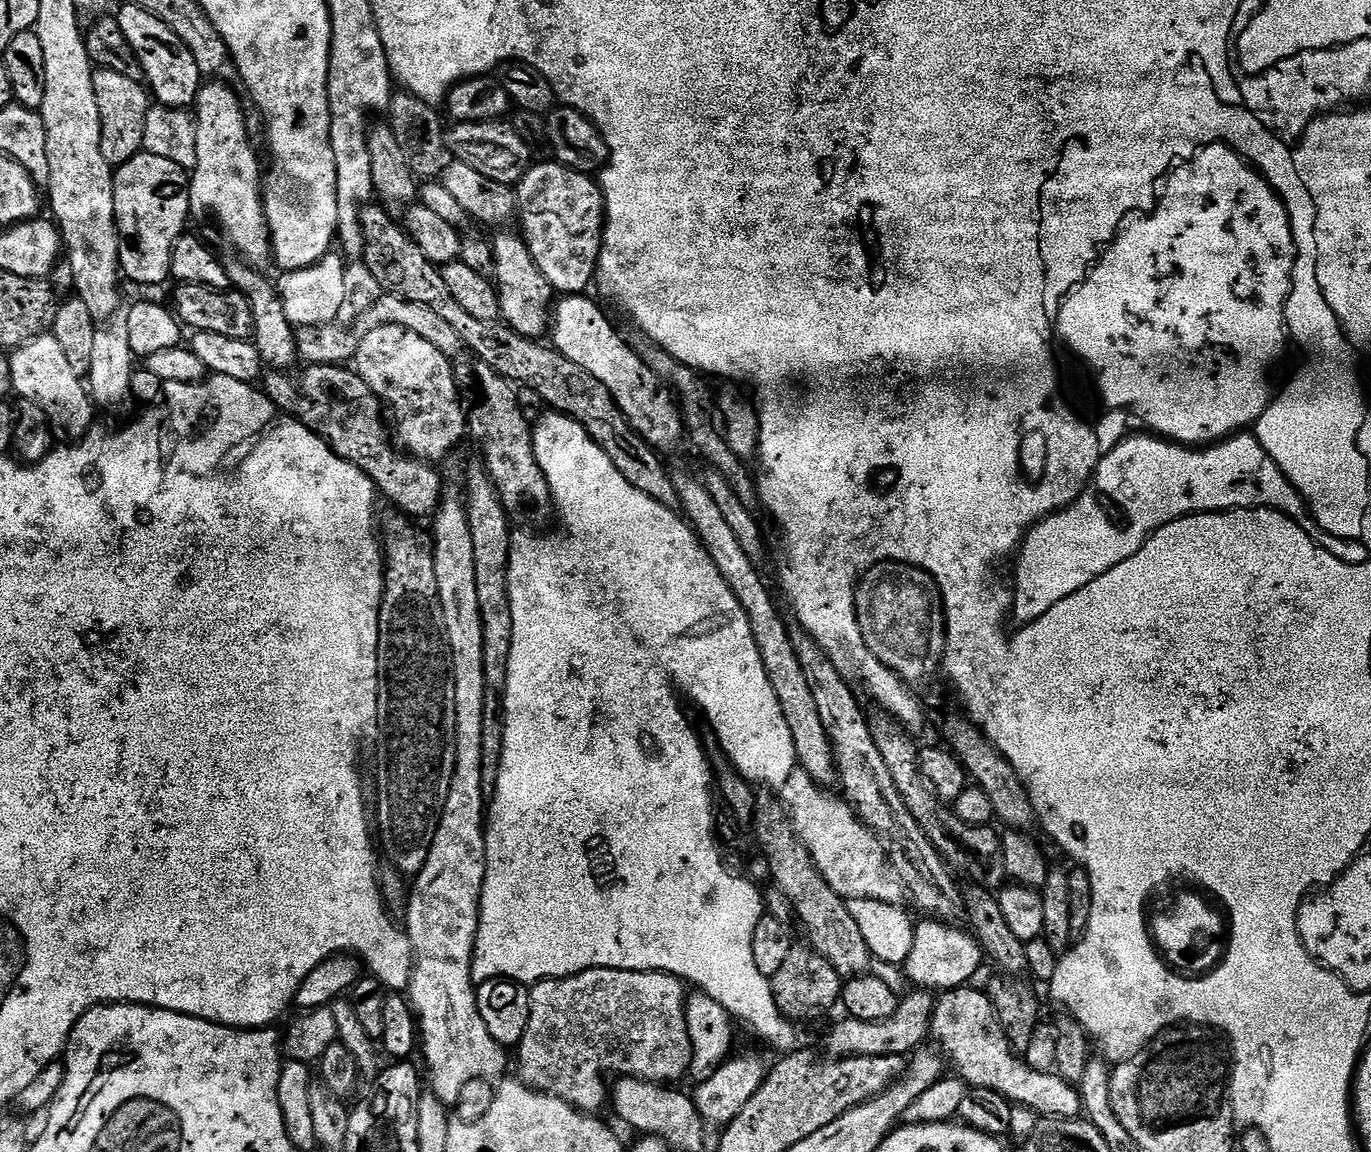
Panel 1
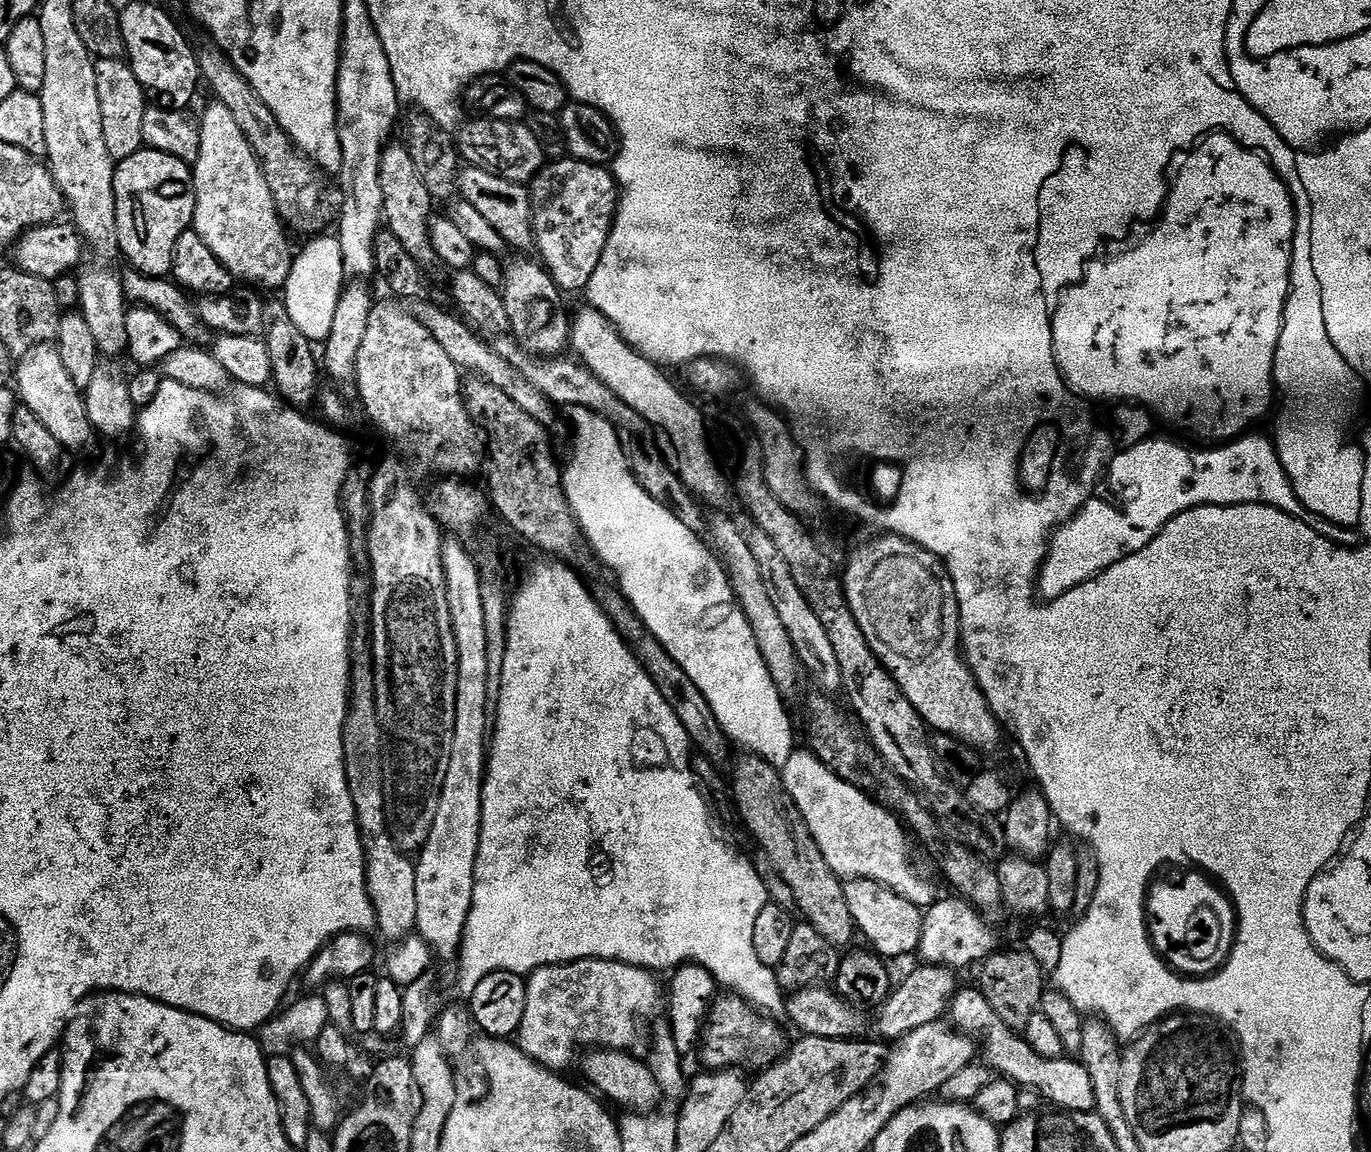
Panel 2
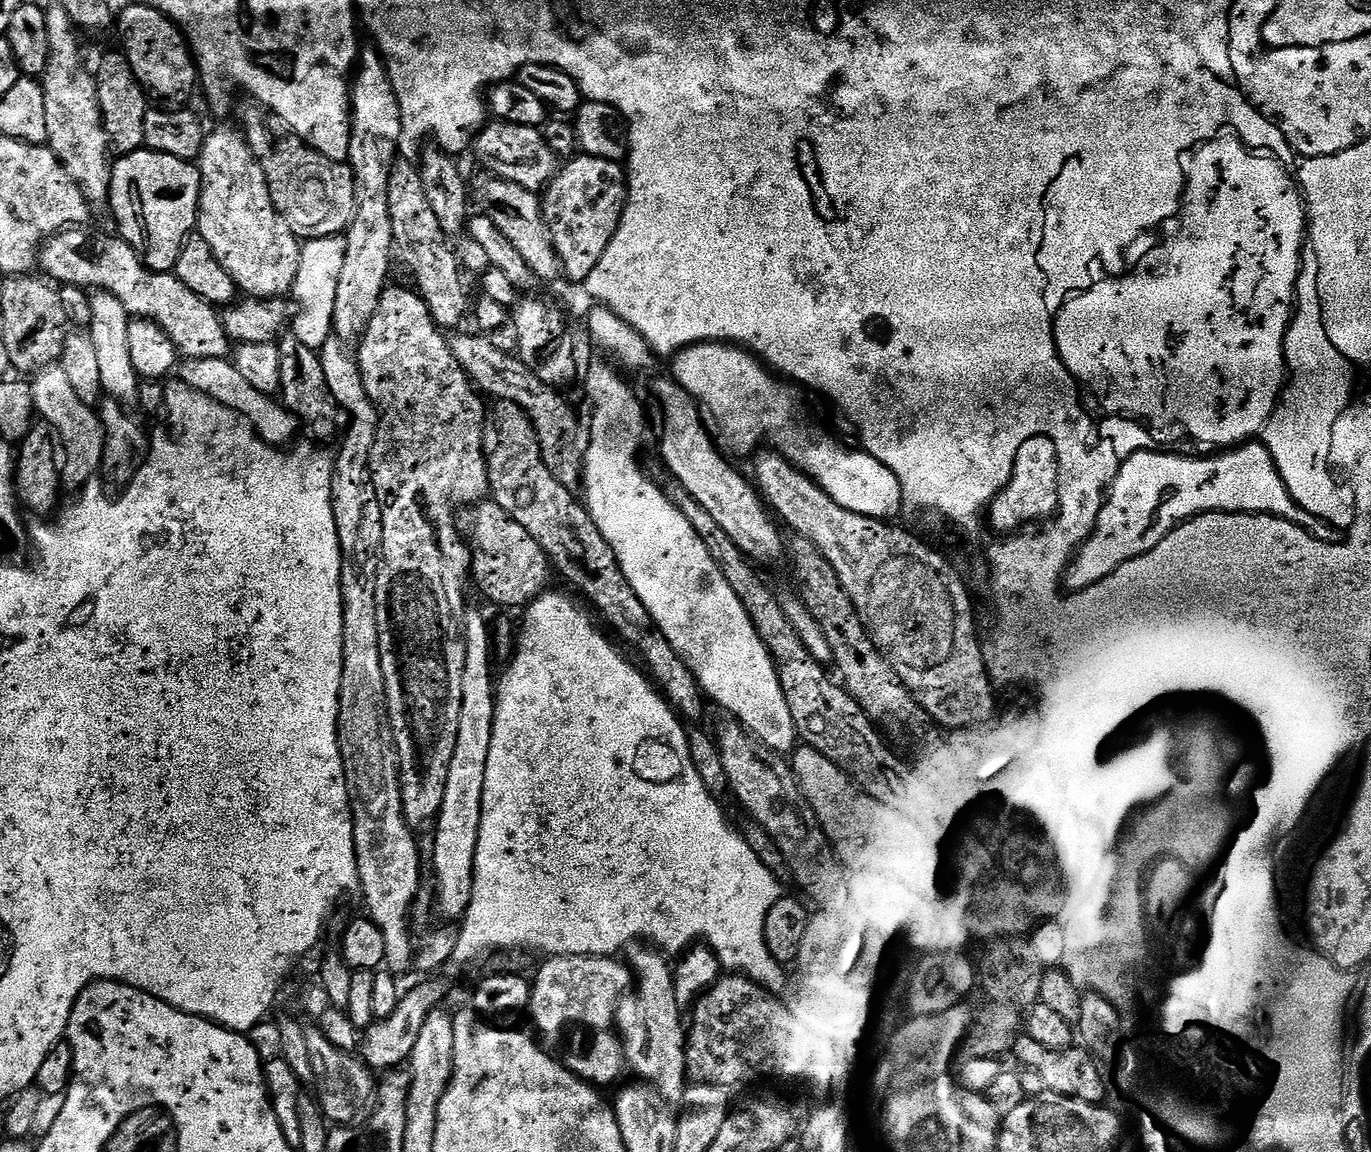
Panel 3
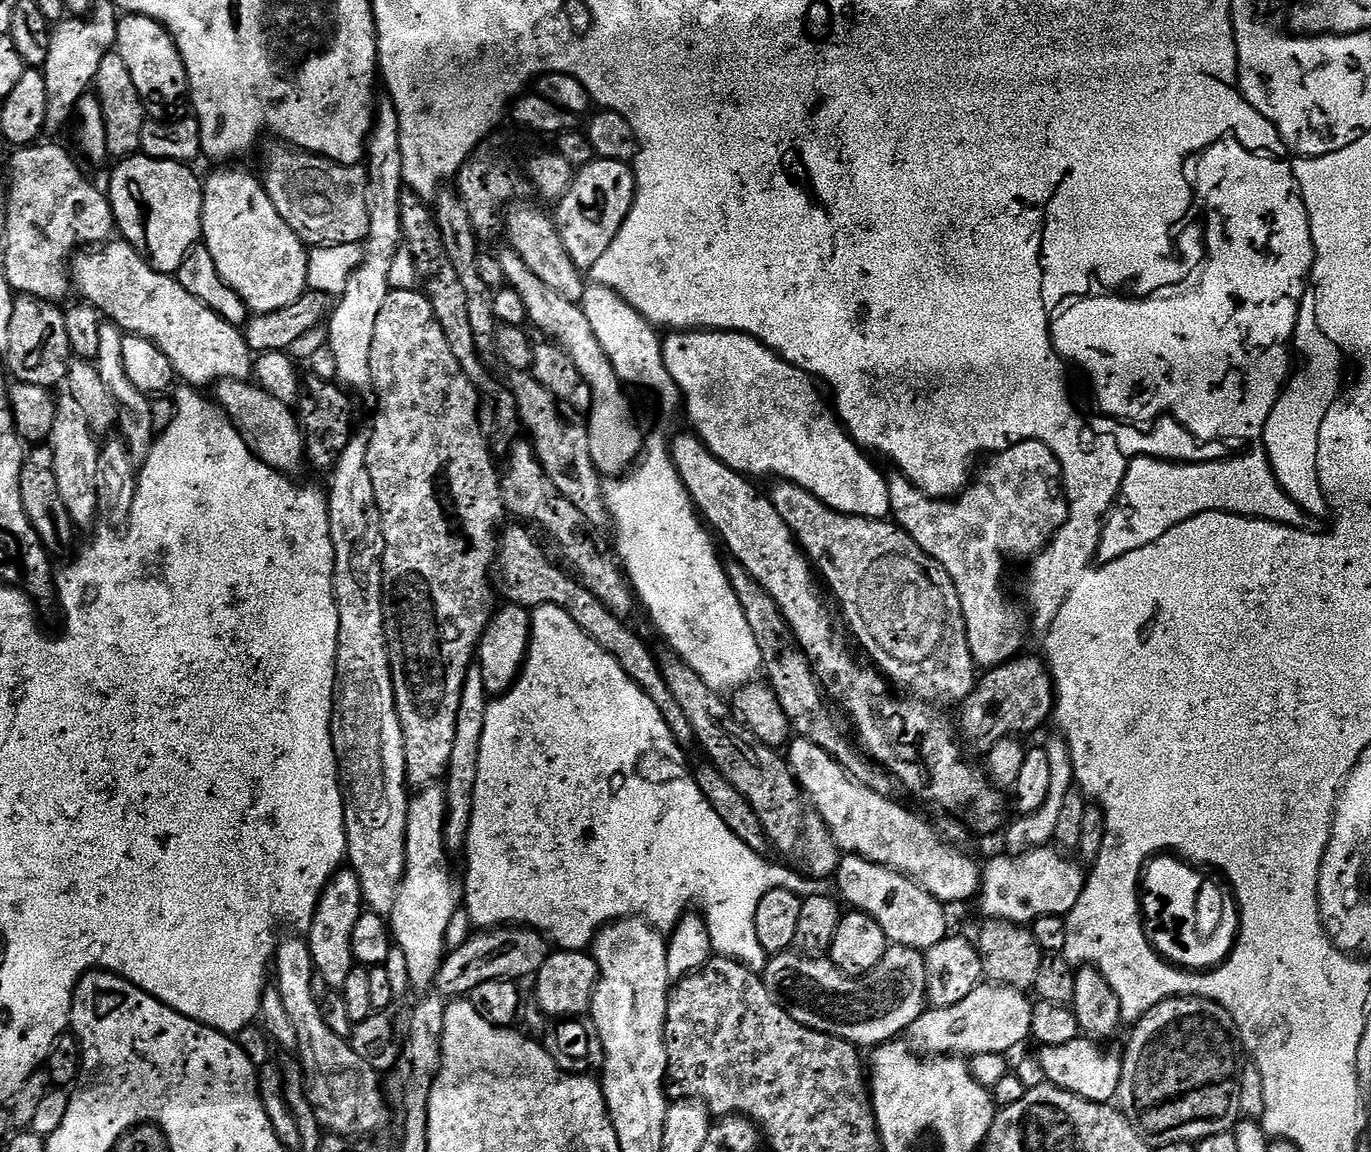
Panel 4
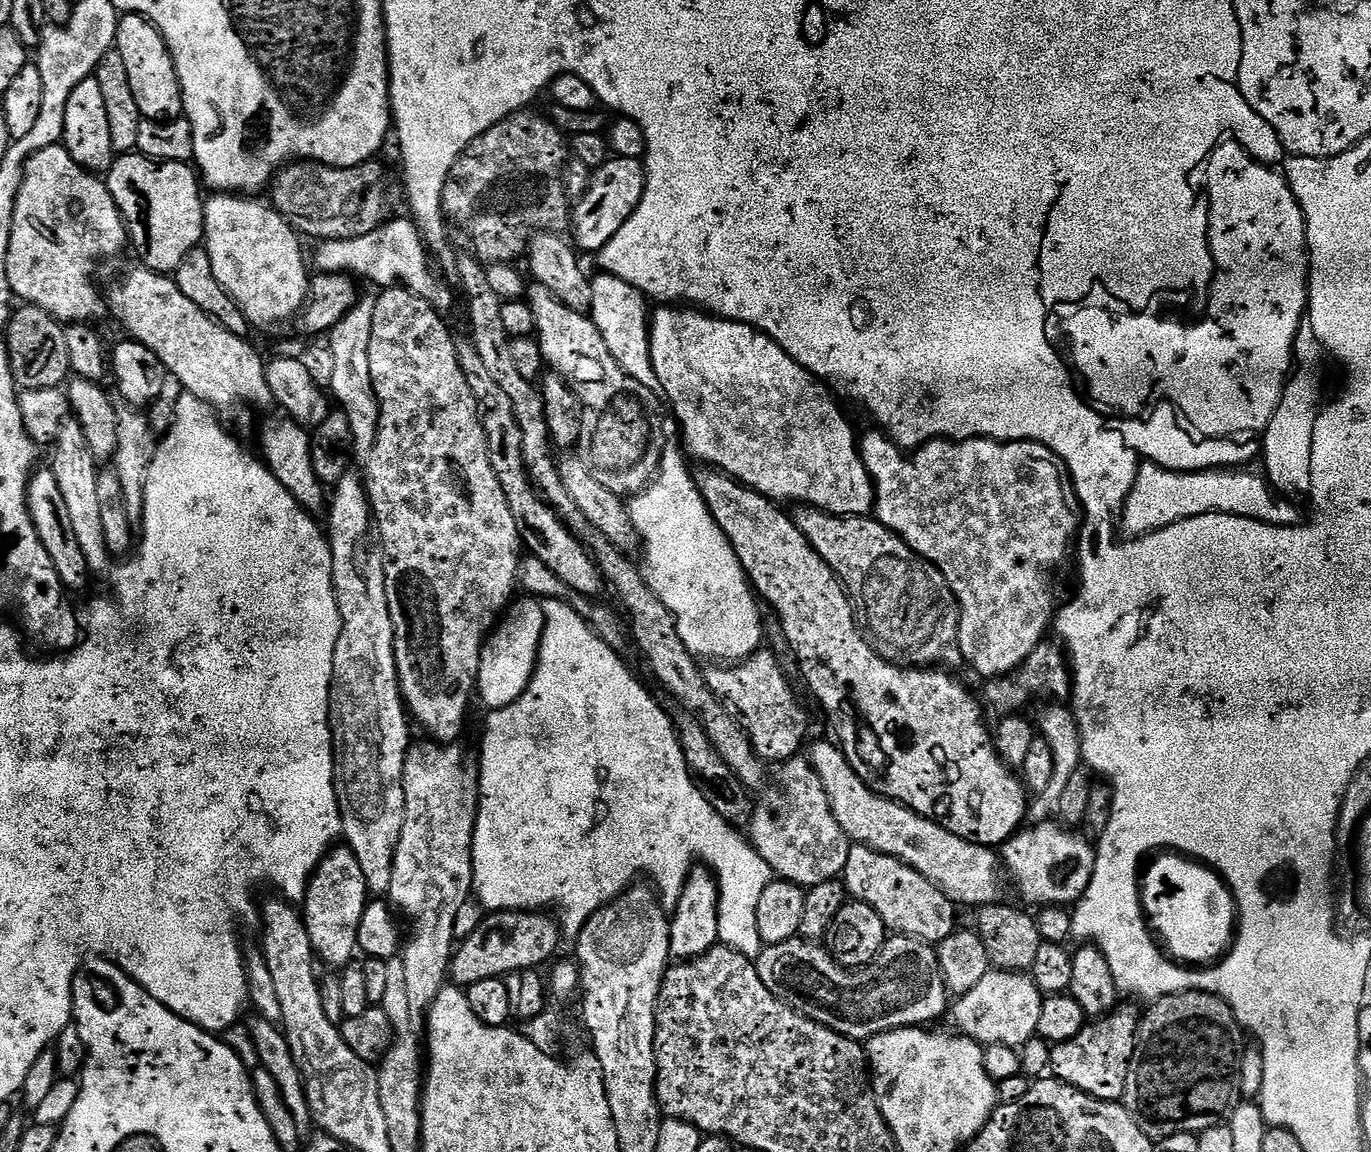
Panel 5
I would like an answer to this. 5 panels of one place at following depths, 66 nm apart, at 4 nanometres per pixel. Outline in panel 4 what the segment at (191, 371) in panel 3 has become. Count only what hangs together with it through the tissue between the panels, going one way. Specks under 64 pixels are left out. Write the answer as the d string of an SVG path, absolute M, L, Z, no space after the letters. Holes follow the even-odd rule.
M217 380L214 385L214 399L220 409L230 417L232 425L242 434L246 446L252 448L259 460L266 462L274 470L285 474L296 474L306 460L304 451L304 425L301 417L296 416L293 405L278 402L274 394L255 382L245 380Z

